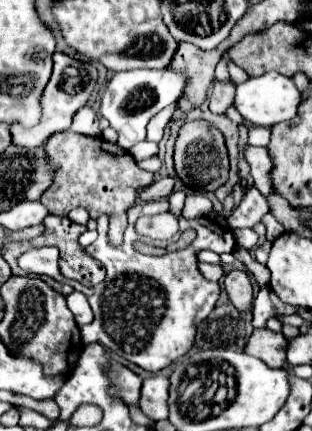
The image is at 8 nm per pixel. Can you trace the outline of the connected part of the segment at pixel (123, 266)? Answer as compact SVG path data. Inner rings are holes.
M142 202L134 204L128 210L128 228L124 232L124 242L120 246L112 246L108 240L108 218L98 218L98 238L92 242L86 252L100 260L106 266L106 280L102 284L96 284L92 288L76 282L66 280L59 270L59 250L56 247L32 248L24 256L20 256L18 264L24 272L36 274L36 276L50 276L54 280L70 284L74 290L82 292L92 310L94 320L88 326L82 326L82 342L100 342L110 352L126 358L128 362L148 370L158 372L166 366L170 366L176 358L184 356L192 344L196 326L212 312L214 304L220 298L220 284L208 282L202 278L202 274L196 268L196 252L212 248L212 252L232 253L236 240L230 230L220 228L210 218L196 218L196 220L184 220L180 218L180 228L194 228L198 232L196 242L192 242L184 250L166 252L164 256L146 256L132 248L136 240L144 240L148 244L160 244L160 248L168 248L168 240L152 240L144 238L136 232L136 220L146 214L160 214L168 210L168 202Z

